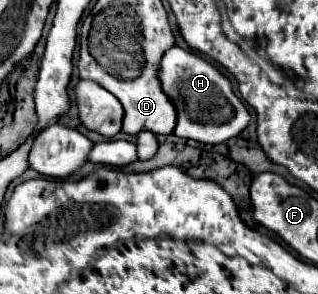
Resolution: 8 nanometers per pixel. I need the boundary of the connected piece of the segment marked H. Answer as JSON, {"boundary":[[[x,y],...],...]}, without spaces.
{"boundary":[[[174,46],[164,54],[158,78],[178,110],[178,124],[174,130],[176,136],[202,144],[220,144],[238,136],[250,124],[250,112],[234,94],[230,78],[204,56]]]}

